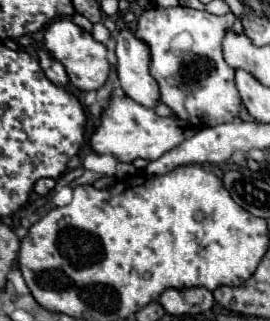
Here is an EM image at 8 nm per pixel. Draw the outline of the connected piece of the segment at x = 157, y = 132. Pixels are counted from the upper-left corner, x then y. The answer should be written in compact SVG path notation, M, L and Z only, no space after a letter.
M112 96L108 108L100 116L98 128L90 136L90 148L96 154L110 154L118 162L134 162L136 158L156 160L186 138L186 128L174 118L162 118L154 110L144 108L130 96Z

